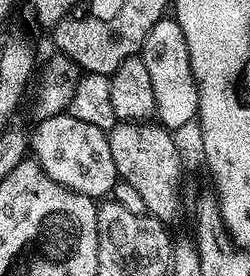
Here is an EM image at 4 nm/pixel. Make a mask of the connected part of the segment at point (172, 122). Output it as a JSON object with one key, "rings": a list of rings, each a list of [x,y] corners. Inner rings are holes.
{"rings":[[[165,17],[156,22],[154,29],[146,33],[146,41],[142,45],[139,57],[150,72],[156,106],[155,118],[160,126],[173,133],[179,132],[179,127],[186,126],[191,119],[193,122],[199,116],[200,98],[190,65],[190,49],[186,49],[186,36],[176,24],[175,18]]]}

